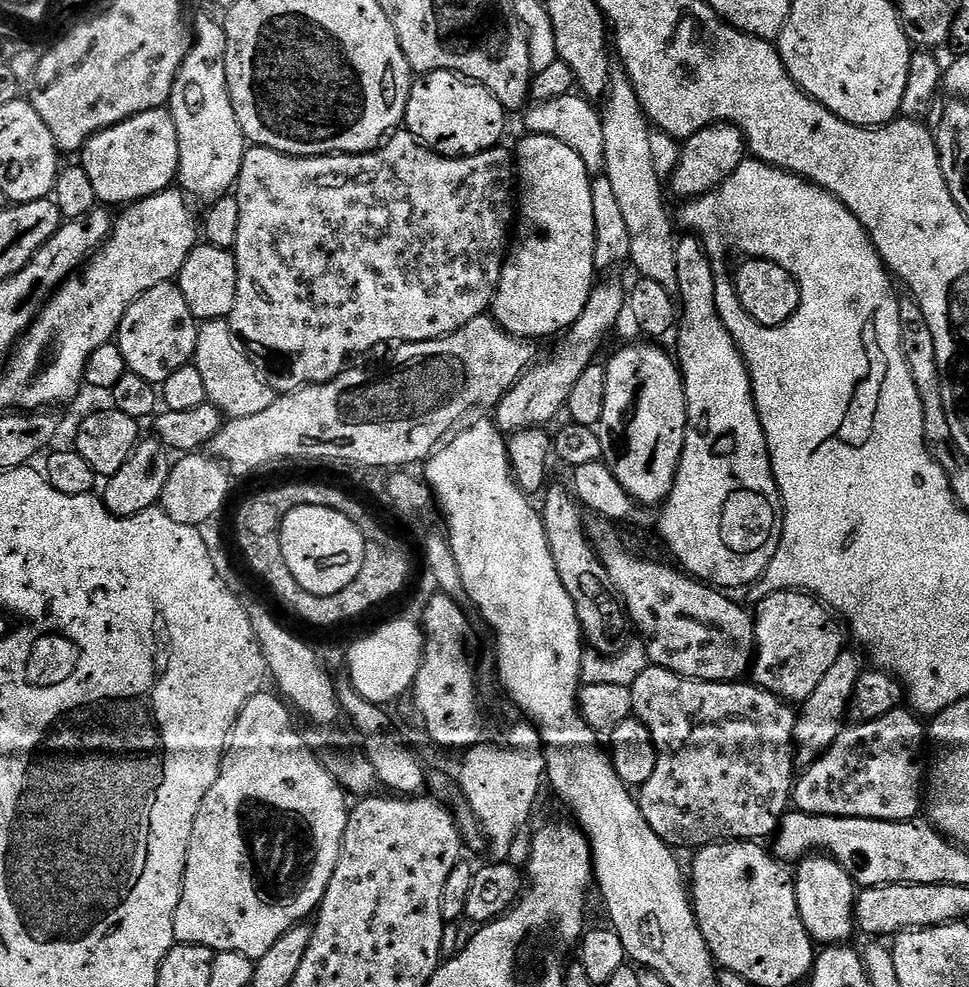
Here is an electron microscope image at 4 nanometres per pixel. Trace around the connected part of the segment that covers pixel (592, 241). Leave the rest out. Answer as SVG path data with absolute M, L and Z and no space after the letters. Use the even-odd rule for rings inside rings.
M525 135L525 140L517 148L514 148L514 167L518 173L518 216L524 219L524 228L517 227L514 232L514 247L510 255L505 259L502 278L500 279L500 291L494 301L494 319L501 328L510 336L517 338L533 338L532 336L552 336L555 332L571 329L572 325L580 319L584 313L584 307L588 305L592 292L592 279L598 276L595 264L596 226L594 216L593 177L590 175L586 162L566 146L566 142L558 142L558 138L549 136Z

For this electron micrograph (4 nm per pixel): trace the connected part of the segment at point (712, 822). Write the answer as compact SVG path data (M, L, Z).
M652 664L640 673L631 686L635 717L647 728L649 739L656 749L655 770L648 781L640 787L638 803L650 828L673 849L692 848L691 850L696 850L712 843L766 840L766 837L770 835L770 838L779 829L780 821L789 811L792 789L795 788L796 781L792 748L794 749L793 730L796 725L797 713L787 701L781 700L772 692L750 682L749 684L744 683L694 680Z

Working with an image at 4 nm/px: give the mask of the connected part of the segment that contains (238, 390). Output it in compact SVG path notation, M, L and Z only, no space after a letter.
M225 319L205 321L199 327L199 340L196 343L194 360L196 368L202 374L209 401L229 419L250 417L252 414L266 410L271 404L271 395L264 394L265 377L261 371L259 374L259 367L254 365L253 359L243 348L240 338Z

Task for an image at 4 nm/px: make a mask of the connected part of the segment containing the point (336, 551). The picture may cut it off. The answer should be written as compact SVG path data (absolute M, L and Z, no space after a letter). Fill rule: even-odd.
M305 502L291 508L280 527L280 545L286 566L304 590L316 595L338 594L354 582L358 572L362 570L369 546L369 541L364 540L364 536L366 536L365 529L359 528L353 517L328 508L322 502Z

